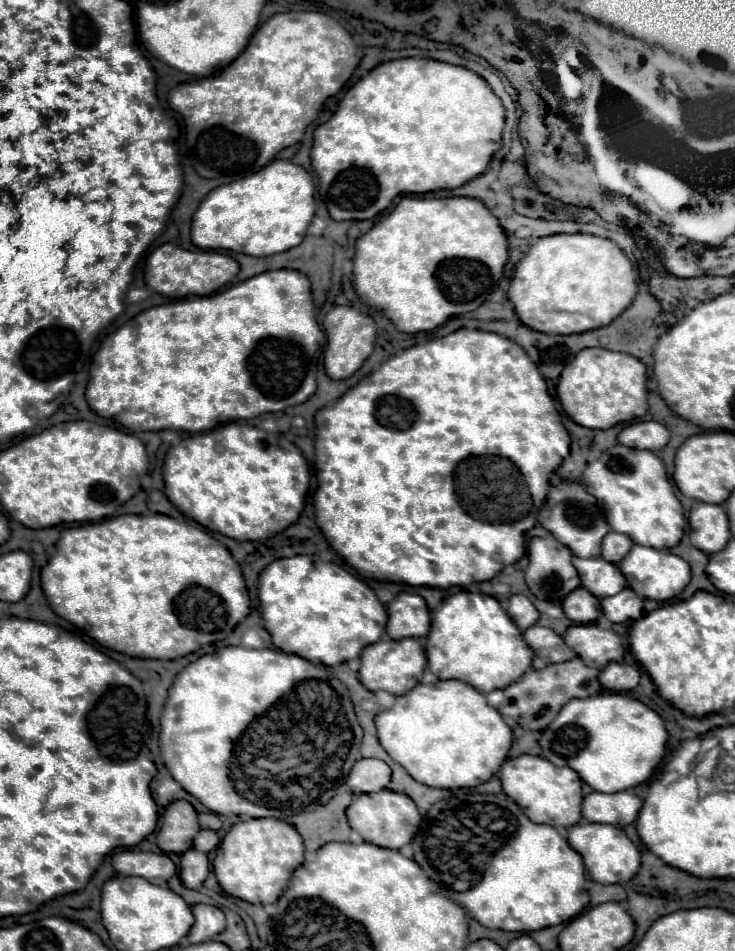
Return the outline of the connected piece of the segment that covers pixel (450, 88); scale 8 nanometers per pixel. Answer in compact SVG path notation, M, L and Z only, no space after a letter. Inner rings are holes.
M401 58L401 60L383 62L383 64L375 66L365 78L355 82L347 90L343 100L339 101L338 108L331 120L321 124L313 132L311 164L319 176L319 194L325 202L327 210L333 210L333 206L329 206L329 202L333 202L333 198L341 198L341 214L329 214L333 220L369 220L369 218L375 218L379 212L383 212L393 202L395 196L405 194L405 190L421 190L421 194L425 194L425 192L433 192L433 190L459 188L465 182L469 182L475 176L485 172L491 156L501 148L503 124L505 124L505 108L503 108L501 100L493 94L493 90L487 86L487 82L479 74L475 74L467 68L461 68L461 66L453 66L453 64L437 62L437 60L425 60L425 58Z

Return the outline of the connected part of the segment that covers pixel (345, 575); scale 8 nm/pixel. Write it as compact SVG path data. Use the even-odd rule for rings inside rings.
M310 555L279 558L271 562L259 576L259 602L263 624L279 650L297 654L309 662L319 660L325 666L337 666L345 660L359 658L361 650L369 646L369 642L377 642L381 638L387 622L385 606L363 580L338 564L323 562Z

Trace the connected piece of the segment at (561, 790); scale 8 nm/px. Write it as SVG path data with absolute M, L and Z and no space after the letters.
M523 754L503 762L499 770L499 780L503 792L521 806L521 810L527 814L531 822L569 828L581 820L581 798L583 798L581 780L577 778L575 770L569 770L569 766L557 768L541 756Z

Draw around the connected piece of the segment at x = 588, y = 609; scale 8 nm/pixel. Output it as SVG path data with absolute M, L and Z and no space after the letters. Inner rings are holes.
M579 586L577 590L573 590L573 594L569 594L563 600L563 612L569 620L577 624L589 624L597 620L601 614L599 598L595 598L595 610L593 610L593 594L589 594L589 590Z

